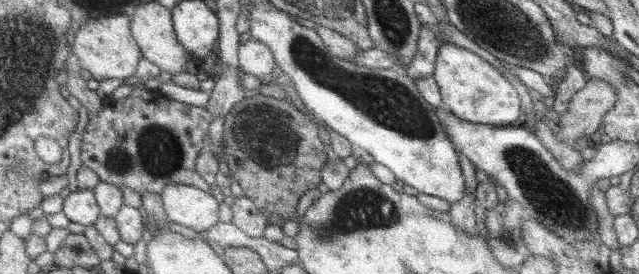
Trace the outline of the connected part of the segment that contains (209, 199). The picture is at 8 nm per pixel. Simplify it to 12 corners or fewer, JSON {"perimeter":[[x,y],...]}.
{"perimeter":[[186,184],[162,194],[170,220],[202,232],[220,224],[221,202]]}

